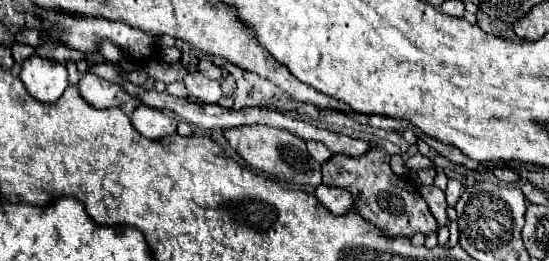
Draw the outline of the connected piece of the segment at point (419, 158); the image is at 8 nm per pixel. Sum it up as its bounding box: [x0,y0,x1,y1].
[404,152,434,170]

